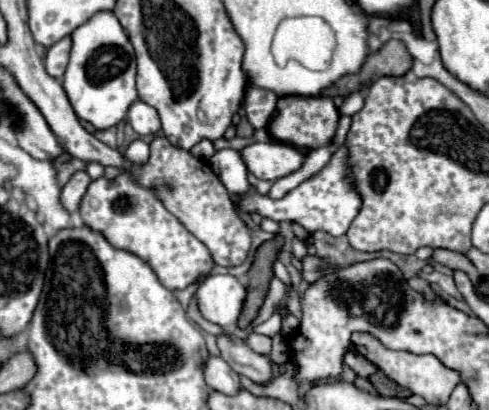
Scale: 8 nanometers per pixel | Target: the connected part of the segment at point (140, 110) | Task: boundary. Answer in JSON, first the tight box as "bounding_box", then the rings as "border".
{"bounding_box":[127,101,161,135],"border":[[[135,101],[129,107],[127,119],[129,119],[129,123],[133,125],[133,129],[139,135],[151,135],[151,133],[157,133],[161,129],[159,113],[155,111],[155,107],[151,107],[151,105],[143,103],[143,101]]]}

